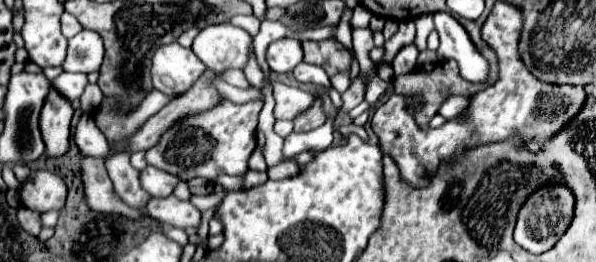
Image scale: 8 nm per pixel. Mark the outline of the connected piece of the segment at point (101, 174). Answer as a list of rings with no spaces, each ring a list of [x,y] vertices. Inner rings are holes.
[[[83,157],[79,161],[79,165],[81,165],[85,201],[91,211],[115,213],[115,215],[131,217],[131,219],[147,217],[147,213],[143,209],[133,209],[115,197],[103,157]]]

